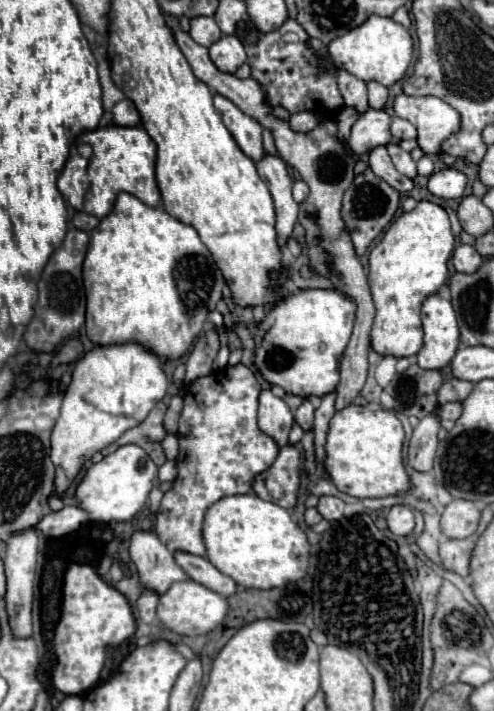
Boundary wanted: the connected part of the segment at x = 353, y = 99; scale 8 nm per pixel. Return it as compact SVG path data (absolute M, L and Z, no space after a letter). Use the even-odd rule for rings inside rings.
M338 71L338 89L340 89L340 95L342 95L346 107L356 109L360 115L370 109L368 97L366 97L366 83L360 81L358 77L354 77L346 71Z

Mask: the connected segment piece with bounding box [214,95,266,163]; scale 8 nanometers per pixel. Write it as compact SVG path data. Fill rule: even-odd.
M214 95L214 107L216 111L222 115L224 125L228 127L228 131L232 133L232 137L236 139L238 147L254 161L262 161L264 159L264 147L262 147L262 127L258 125L258 121L254 121L252 117L244 115L230 99L222 97L222 95Z

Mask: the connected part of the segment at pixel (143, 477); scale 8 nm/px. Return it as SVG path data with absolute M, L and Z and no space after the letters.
M122 445L106 455L100 463L88 467L84 479L76 487L76 501L96 523L130 521L146 503L150 489L158 477L158 467L138 445Z

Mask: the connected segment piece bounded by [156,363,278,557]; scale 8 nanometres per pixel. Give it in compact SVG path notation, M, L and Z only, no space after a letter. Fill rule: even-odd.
M242 363L218 371L216 377L206 375L186 387L184 409L176 433L180 441L180 453L176 457L178 477L172 489L164 493L156 513L156 535L172 553L204 557L202 519L206 509L224 495L250 493L254 475L266 471L278 455L274 439L264 435L256 425L262 387L254 373Z

